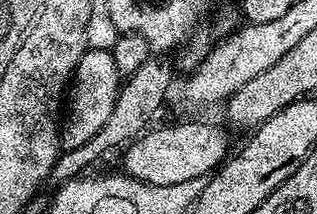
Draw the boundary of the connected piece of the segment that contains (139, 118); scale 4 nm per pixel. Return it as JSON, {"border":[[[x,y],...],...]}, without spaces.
{"border":[[[149,57],[142,65],[142,69],[138,69],[121,82],[120,92],[114,101],[114,110],[111,111],[110,118],[106,120],[106,125],[102,125],[98,133],[94,133],[94,137],[90,137],[90,141],[86,141],[86,145],[69,151],[61,150],[60,156],[56,158],[56,164],[52,167],[50,179],[51,182],[54,181],[53,184],[59,185],[81,178],[87,172],[84,170],[91,163],[96,163],[99,159],[103,160],[108,155],[104,147],[107,147],[110,153],[115,152],[149,130],[153,122],[151,119],[159,113],[160,106],[168,95],[168,86],[172,83],[172,71],[160,59],[163,58]]]}

